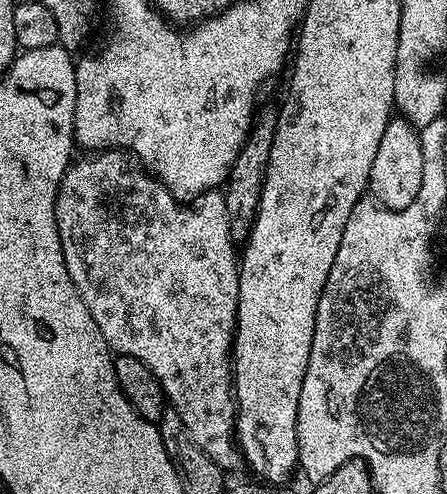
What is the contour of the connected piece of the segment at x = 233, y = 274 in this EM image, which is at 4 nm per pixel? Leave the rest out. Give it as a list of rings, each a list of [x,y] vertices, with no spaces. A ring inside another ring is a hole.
[[[106,149],[84,155],[84,158],[73,160],[60,181],[60,190],[56,196],[56,222],[58,235],[64,252],[64,262],[70,271],[70,279],[74,287],[78,287],[80,297],[90,307],[90,315],[94,315],[94,323],[98,323],[98,331],[106,339],[108,348],[113,354],[125,353],[134,359],[142,359],[146,367],[158,379],[164,389],[167,404],[178,411],[182,423],[186,423],[186,431],[194,439],[194,443],[215,465],[228,471],[238,461],[238,453],[234,448],[234,397],[230,392],[230,358],[233,356],[232,339],[236,332],[236,308],[238,307],[238,249],[232,239],[230,217],[226,211],[226,199],[223,192],[209,191],[199,197],[191,198],[190,203],[181,203],[170,190],[161,183],[160,178],[147,172],[139,161],[133,159],[125,150]]]

